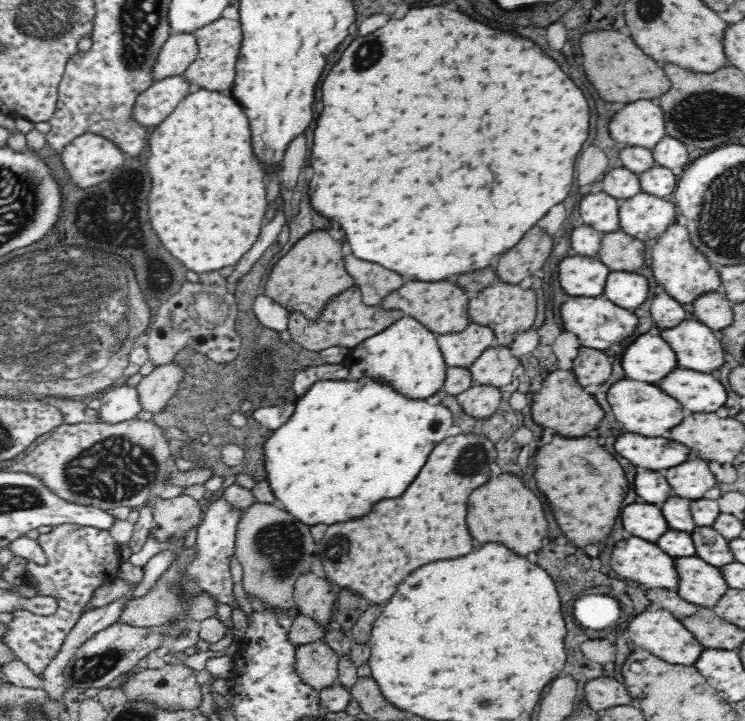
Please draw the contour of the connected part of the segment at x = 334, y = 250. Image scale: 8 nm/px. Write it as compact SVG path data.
M311 232L306 237L301 238L288 251L281 260L269 271L268 283L266 284L265 295L272 298L274 302L286 308L289 314L302 313L302 315L311 322L320 322L320 316L324 307L340 293L349 290L355 286L352 276L346 271L344 262L342 262L342 242L334 240L328 232Z

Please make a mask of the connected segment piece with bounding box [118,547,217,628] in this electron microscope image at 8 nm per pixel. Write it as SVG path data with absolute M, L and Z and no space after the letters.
M196 547L188 548L183 550L177 560L173 562L171 567L161 575L158 583L151 589L148 594L137 599L127 599L124 602L124 608L118 616L118 621L124 625L135 626L138 628L148 627L148 626L158 626L160 624L166 624L168 622L176 623L176 620L204 620L205 618L213 617L216 614L216 601L214 597L208 596L208 593L200 593L191 599L182 599L176 591L172 590L170 587L170 580L175 580L176 578L182 578L180 572L184 572L184 566L194 558L196 554Z

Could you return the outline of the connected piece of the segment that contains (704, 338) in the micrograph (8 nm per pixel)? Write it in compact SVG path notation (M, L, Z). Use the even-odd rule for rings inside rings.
M684 320L674 328L666 328L660 336L674 348L678 366L712 372L724 364L723 344L709 326L696 320Z

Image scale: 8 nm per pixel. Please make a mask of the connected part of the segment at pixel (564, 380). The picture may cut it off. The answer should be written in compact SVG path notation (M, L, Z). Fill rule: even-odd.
M556 369L544 377L542 388L534 393L531 402L531 415L537 426L552 428L556 435L566 438L578 438L586 436L590 430L596 430L600 420L604 418L602 408L598 401L590 394L586 394L583 388L578 385L572 370L565 371Z

